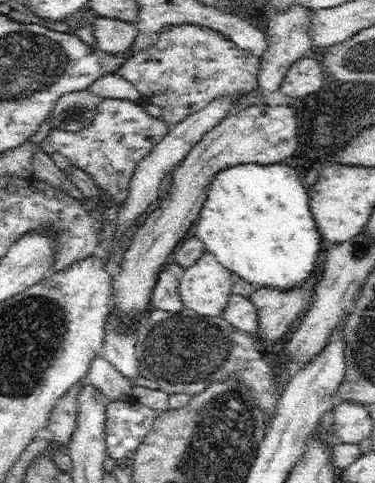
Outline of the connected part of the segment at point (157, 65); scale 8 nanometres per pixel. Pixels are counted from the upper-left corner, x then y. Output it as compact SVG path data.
M185 23L164 28L157 44L130 56L115 73L151 98L163 110L159 118L171 127L219 96L240 98L257 89L260 62L261 57L241 50L221 32Z

